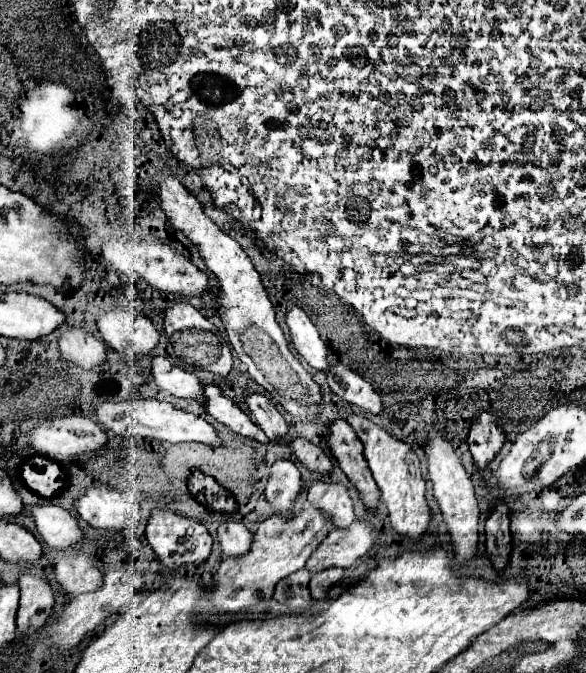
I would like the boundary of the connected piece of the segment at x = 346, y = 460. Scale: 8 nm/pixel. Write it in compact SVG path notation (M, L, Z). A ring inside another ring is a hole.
M334 419L328 425L326 441L328 441L332 455L338 459L342 471L356 485L364 505L368 509L374 509L380 499L380 491L372 479L372 473L370 473L366 457L364 457L362 443L358 441L358 435L354 433L354 429L350 429L348 421Z

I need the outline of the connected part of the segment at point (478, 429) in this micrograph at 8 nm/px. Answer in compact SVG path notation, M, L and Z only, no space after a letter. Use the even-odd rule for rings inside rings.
M480 411L472 419L468 433L468 447L478 471L484 471L488 467L488 463L502 449L504 441L506 441L504 429L500 427L498 417L492 411Z

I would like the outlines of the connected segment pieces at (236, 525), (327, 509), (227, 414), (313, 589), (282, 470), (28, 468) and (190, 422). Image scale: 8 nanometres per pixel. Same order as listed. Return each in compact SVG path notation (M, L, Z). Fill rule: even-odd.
M230 519L218 527L218 539L222 545L224 557L238 557L250 549L252 533L240 521Z
M316 479L308 485L308 501L322 509L336 527L344 529L354 521L352 499L344 483L334 483L330 479Z
M206 385L204 387L206 393L206 401L202 403L204 409L220 423L224 423L226 427L230 427L234 433L242 435L242 437L250 437L262 443L268 443L270 439L260 431L258 425L254 425L250 421L250 417L228 397L222 395L222 391L216 385Z
M324 569L322 573L312 573L310 577L310 593L316 599L324 599L326 591L338 583L344 575L344 569Z
M278 459L272 463L266 483L266 499L278 513L288 515L294 511L294 499L298 497L300 487L300 471L294 461Z
M34 455L22 463L20 471L28 489L42 497L52 497L64 489L64 473L60 465L44 455Z
M134 399L134 401L120 401L120 403L104 401L94 407L94 415L98 417L98 423L104 429L114 431L118 435L122 435L122 429L126 429L130 435L160 439L160 441L168 441L168 443L184 443L184 441L198 441L198 443L208 443L208 445L222 443L210 423L206 423L204 419L200 419L192 413L172 407L166 401L158 401L158 399Z

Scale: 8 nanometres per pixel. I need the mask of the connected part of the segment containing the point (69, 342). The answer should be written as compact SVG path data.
M66 327L60 329L58 347L62 357L78 363L84 369L92 369L106 359L106 347L98 341L86 327Z

